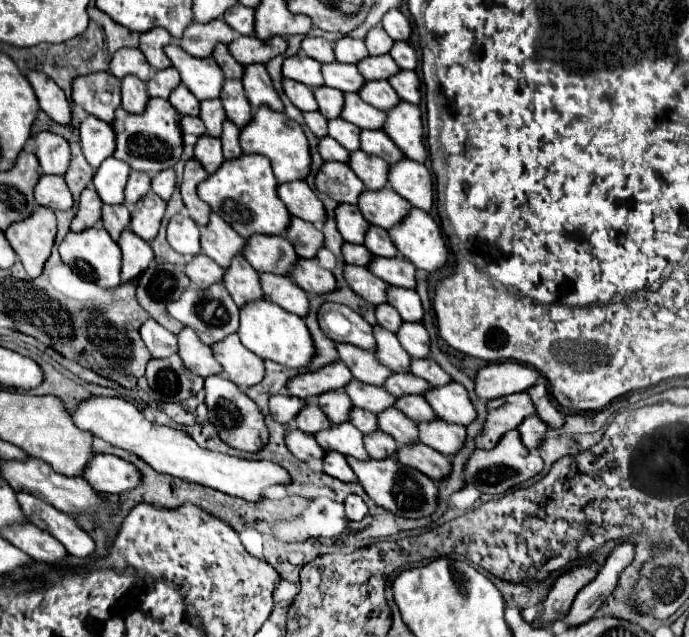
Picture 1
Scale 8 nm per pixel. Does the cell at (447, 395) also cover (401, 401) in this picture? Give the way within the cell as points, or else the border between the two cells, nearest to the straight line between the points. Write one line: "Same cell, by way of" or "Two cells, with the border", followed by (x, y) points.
Two cells, with the border (423, 395), (423, 397), (426, 399), (426, 402), (430, 404), (432, 410), (434, 410), (434, 412), (437, 414), (437, 417)

